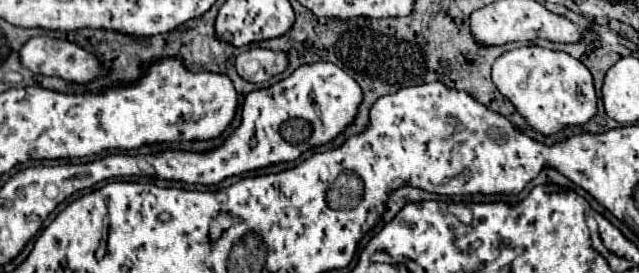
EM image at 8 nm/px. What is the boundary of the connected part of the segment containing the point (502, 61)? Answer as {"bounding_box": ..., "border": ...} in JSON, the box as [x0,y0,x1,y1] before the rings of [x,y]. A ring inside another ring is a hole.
{"bounding_box":[492,46,598,136],"border":[[[520,46],[504,52],[492,66],[492,82],[514,104],[526,124],[542,136],[554,136],[566,126],[582,126],[598,112],[590,70],[564,52],[540,46]]]}

